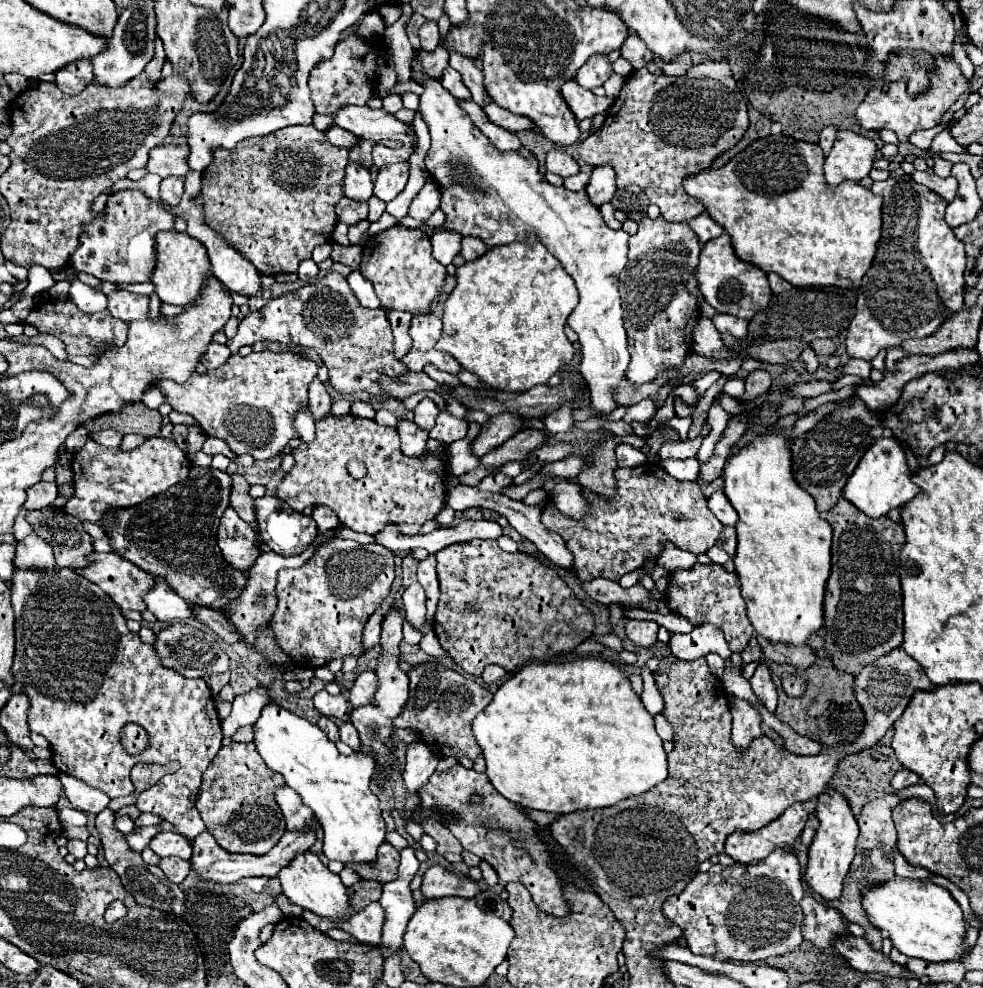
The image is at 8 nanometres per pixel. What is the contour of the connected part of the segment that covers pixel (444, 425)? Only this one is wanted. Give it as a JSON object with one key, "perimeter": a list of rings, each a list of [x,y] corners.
{"perimeter":[[[439,412],[439,418],[437,418],[437,424],[429,430],[429,436],[431,438],[437,438],[439,442],[455,442],[455,440],[461,440],[467,436],[467,428],[469,424],[465,420],[459,420],[455,416],[451,416],[449,412]]]}

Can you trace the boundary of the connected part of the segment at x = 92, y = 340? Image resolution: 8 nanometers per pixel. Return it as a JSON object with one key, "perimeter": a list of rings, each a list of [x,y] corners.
{"perimeter":[[[63,300],[63,302],[45,302],[43,306],[39,306],[39,310],[35,312],[37,316],[33,316],[33,312],[27,318],[27,324],[33,324],[39,332],[47,332],[47,334],[65,334],[63,342],[67,346],[67,354],[75,356],[75,354],[95,354],[99,346],[103,344],[113,344],[113,346],[123,346],[127,342],[127,324],[113,318],[109,314],[109,310],[103,310],[99,314],[85,314],[81,312],[71,300]]]}

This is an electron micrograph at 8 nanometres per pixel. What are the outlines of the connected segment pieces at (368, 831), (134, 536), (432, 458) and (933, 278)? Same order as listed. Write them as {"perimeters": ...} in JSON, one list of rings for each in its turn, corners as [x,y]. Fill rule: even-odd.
{"perimeters":[[[[267,704],[261,710],[255,728],[255,746],[265,764],[283,774],[289,788],[293,788],[303,802],[313,810],[315,818],[325,830],[323,852],[329,860],[339,862],[369,862],[377,856],[377,848],[385,840],[385,822],[381,818],[379,798],[371,792],[369,782],[375,772],[375,760],[367,754],[341,756],[333,752],[335,768],[325,768],[325,748],[323,730],[299,718],[297,714],[285,710],[279,704]]],[[[199,468],[191,472],[191,478],[175,484],[165,494],[157,494],[139,506],[129,508],[113,508],[105,512],[101,526],[113,546],[113,550],[145,570],[147,574],[153,574],[153,578],[163,578],[185,602],[201,604],[207,608],[221,610],[237,590],[245,584],[245,574],[239,570],[233,570],[223,558],[221,550],[217,546],[217,526],[219,518],[229,506],[229,492],[231,492],[231,478],[227,472],[215,470],[215,468]]],[[[327,414],[317,422],[315,440],[301,442],[297,448],[291,450],[291,456],[295,458],[295,466],[289,472],[285,472],[283,480],[277,484],[275,496],[289,502],[289,506],[293,506],[293,510],[299,512],[303,512],[307,506],[325,504],[335,510],[343,526],[349,526],[355,532],[365,532],[373,536],[387,522],[395,522],[401,526],[403,534],[417,534],[421,526],[427,520],[433,520],[447,504],[445,502],[447,500],[445,480],[449,474],[447,448],[449,448],[447,444],[441,444],[435,452],[427,452],[421,458],[413,458],[401,452],[399,434],[393,426],[381,426],[375,420],[359,418],[353,414],[343,414],[343,416]],[[351,458],[357,458],[367,468],[367,474],[359,480],[355,480],[347,470],[347,462]]],[[[911,176],[889,178],[885,182],[873,182],[873,194],[883,196],[883,228],[873,266],[863,276],[863,284],[857,292],[857,314],[847,330],[847,354],[851,358],[871,360],[879,350],[891,350],[909,338],[927,338],[935,334],[941,324],[955,312],[965,308],[965,248],[955,238],[953,230],[943,220],[947,202],[933,194],[933,190],[913,182]]]]}

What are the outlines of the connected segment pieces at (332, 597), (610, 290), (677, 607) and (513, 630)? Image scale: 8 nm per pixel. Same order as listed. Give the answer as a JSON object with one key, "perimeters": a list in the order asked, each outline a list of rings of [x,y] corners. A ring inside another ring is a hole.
{"perimeters":[[[[327,540],[319,546],[319,550],[305,562],[305,566],[297,570],[281,570],[277,580],[277,610],[271,620],[271,630],[277,638],[277,644],[283,652],[293,658],[291,662],[299,668],[319,668],[329,664],[331,660],[339,658],[345,660],[347,656],[361,658],[365,654],[363,648],[363,628],[375,608],[383,602],[389,594],[391,582],[395,578],[395,564],[393,552],[381,544],[359,544],[355,540]]],[[[423,74],[423,94],[421,94],[421,102],[419,102],[419,112],[421,112],[421,116],[423,116],[423,120],[427,122],[427,126],[429,126],[429,132],[431,132],[431,148],[429,148],[429,152],[427,152],[427,156],[425,156],[425,166],[427,166],[427,170],[429,170],[429,174],[439,182],[439,186],[441,186],[441,208],[445,210],[445,214],[447,214],[447,220],[445,220],[445,228],[447,230],[455,230],[455,232],[459,232],[459,234],[463,234],[463,236],[479,236],[483,242],[487,242],[487,246],[489,248],[493,248],[493,246],[499,246],[499,244],[509,244],[509,242],[515,242],[515,240],[523,240],[523,238],[529,238],[529,234],[533,234],[559,262],[561,262],[561,266],[565,268],[565,272],[575,280],[575,284],[577,284],[577,290],[579,290],[579,304],[577,304],[577,308],[569,314],[569,318],[567,318],[567,324],[577,332],[577,336],[579,336],[579,342],[581,342],[581,364],[579,364],[579,374],[583,376],[583,380],[585,380],[585,384],[587,384],[587,388],[589,388],[589,408],[593,408],[597,414],[609,414],[609,412],[613,412],[615,408],[617,408],[617,402],[615,402],[615,396],[613,396],[613,390],[625,380],[625,372],[627,372],[627,366],[629,366],[629,350],[627,350],[627,332],[625,332],[625,328],[623,328],[623,310],[621,310],[621,298],[619,298],[619,274],[621,274],[621,270],[625,268],[625,264],[627,264],[627,242],[629,242],[629,234],[625,232],[625,230],[611,230],[605,222],[603,222],[603,218],[601,218],[601,214],[599,214],[599,208],[597,206],[593,206],[591,202],[589,202],[589,198],[587,198],[587,194],[585,192],[571,192],[571,190],[567,190],[565,186],[551,186],[547,180],[545,180],[545,176],[543,174],[539,174],[539,170],[537,170],[537,160],[533,158],[533,160],[525,160],[521,154],[501,154],[475,126],[473,126],[473,122],[471,122],[471,118],[467,116],[467,112],[459,106],[459,102],[449,94],[449,90],[445,90],[443,88],[443,84],[437,80],[437,78],[431,78],[431,76],[427,76],[427,74]]],[[[695,562],[695,566],[689,570],[669,572],[669,586],[663,592],[663,600],[673,614],[687,618],[693,626],[717,626],[725,634],[731,652],[743,652],[749,638],[755,634],[753,624],[747,618],[745,600],[739,594],[739,578],[735,572],[727,572],[721,564]]],[[[465,542],[453,544],[437,554],[437,576],[441,582],[441,598],[435,614],[435,634],[455,664],[473,676],[481,676],[485,666],[499,664],[507,672],[517,672],[529,662],[549,662],[561,652],[571,652],[593,634],[593,614],[585,608],[557,574],[537,556],[525,552],[503,552],[497,542]]]]}

